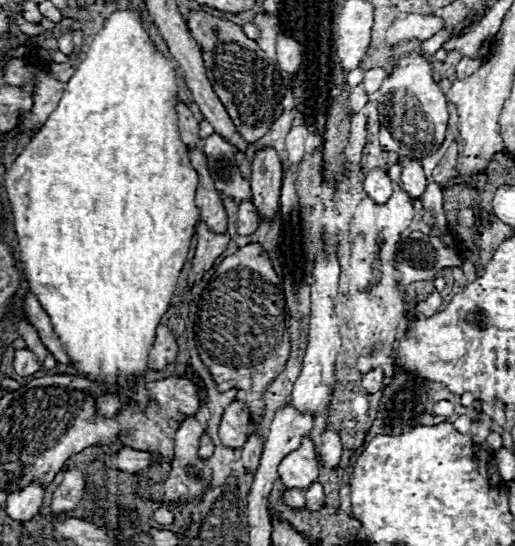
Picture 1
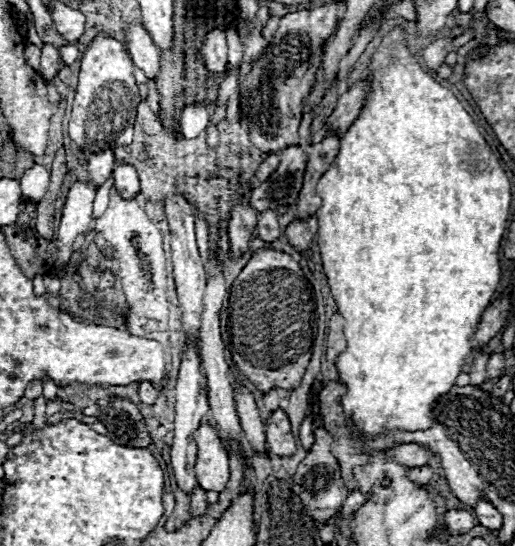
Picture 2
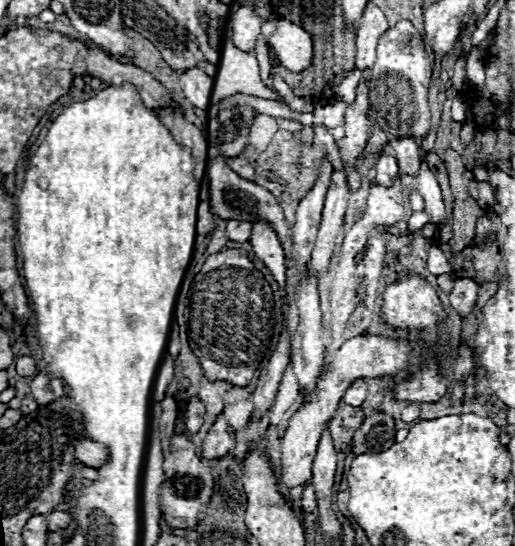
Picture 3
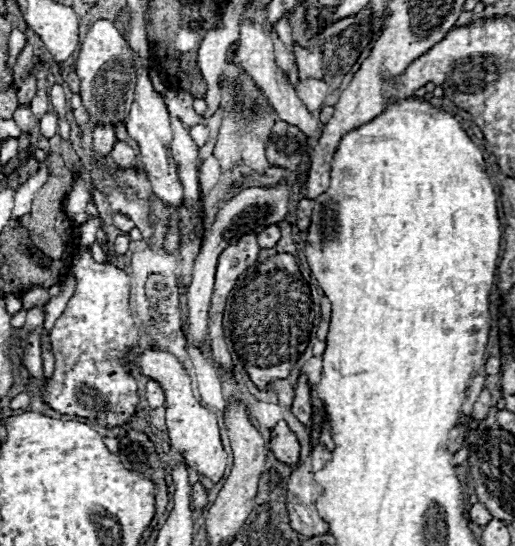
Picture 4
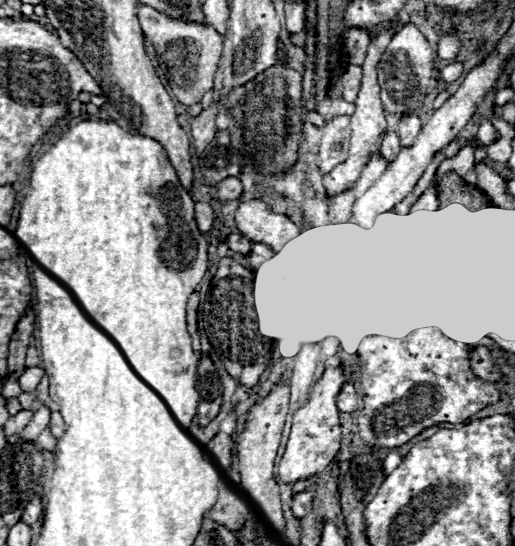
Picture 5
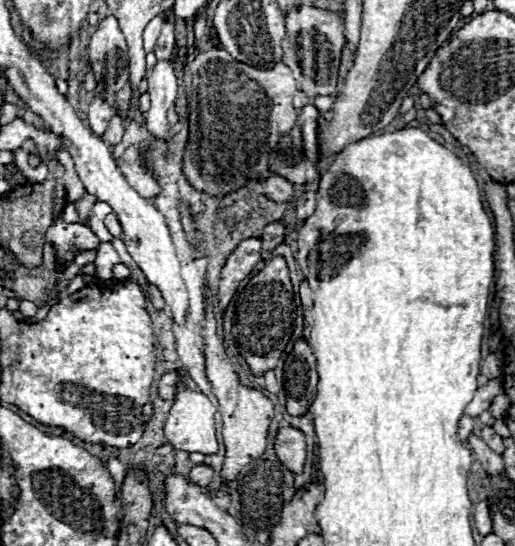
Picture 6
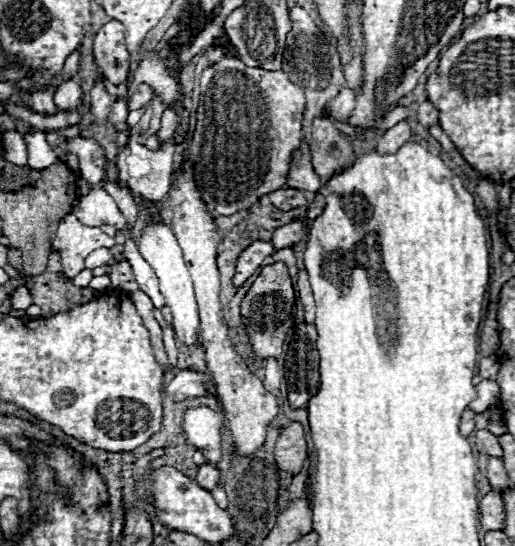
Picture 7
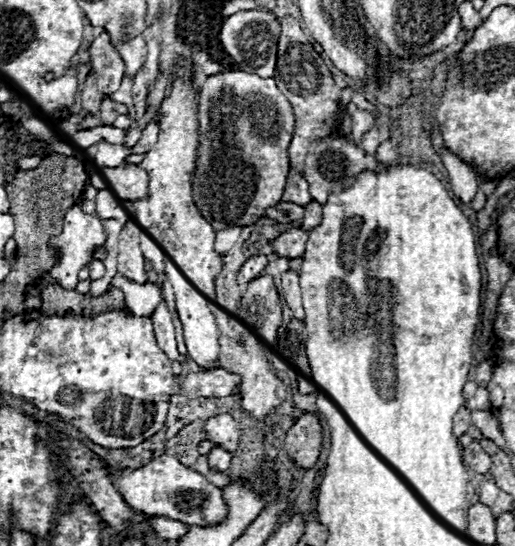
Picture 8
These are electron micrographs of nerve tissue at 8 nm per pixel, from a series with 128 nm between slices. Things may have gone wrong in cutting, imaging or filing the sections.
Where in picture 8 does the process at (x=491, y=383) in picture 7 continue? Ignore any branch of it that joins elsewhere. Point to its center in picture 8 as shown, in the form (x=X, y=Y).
(x=481, y=400)

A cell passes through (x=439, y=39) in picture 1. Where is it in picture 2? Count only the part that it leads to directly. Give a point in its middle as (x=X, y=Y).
(x=44, y=23)

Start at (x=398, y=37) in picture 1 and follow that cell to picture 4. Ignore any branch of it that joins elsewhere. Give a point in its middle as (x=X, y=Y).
(x=58, y=25)

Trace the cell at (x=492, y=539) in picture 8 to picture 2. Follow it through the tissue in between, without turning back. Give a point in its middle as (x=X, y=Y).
(x=457, y=522)

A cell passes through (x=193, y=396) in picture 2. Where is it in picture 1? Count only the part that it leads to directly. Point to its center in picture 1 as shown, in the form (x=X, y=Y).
(x=331, y=449)

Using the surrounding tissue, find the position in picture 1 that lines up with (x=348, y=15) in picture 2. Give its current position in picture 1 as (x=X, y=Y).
(x=169, y=12)

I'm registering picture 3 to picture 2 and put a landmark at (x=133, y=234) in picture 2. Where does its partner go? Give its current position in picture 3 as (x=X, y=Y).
(x=375, y=233)

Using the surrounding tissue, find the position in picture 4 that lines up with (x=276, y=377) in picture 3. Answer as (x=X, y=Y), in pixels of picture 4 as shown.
(x=226, y=379)

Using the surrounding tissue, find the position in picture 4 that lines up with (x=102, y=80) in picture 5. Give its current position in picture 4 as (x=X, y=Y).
(x=408, y=76)

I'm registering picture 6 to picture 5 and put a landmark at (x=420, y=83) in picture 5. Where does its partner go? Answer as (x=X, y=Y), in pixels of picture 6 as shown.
(x=94, y=79)

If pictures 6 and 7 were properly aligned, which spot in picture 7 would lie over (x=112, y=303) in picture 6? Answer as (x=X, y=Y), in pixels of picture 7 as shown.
(x=117, y=301)

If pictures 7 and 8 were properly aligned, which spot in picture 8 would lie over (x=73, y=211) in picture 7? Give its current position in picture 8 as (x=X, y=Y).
(x=82, y=202)

